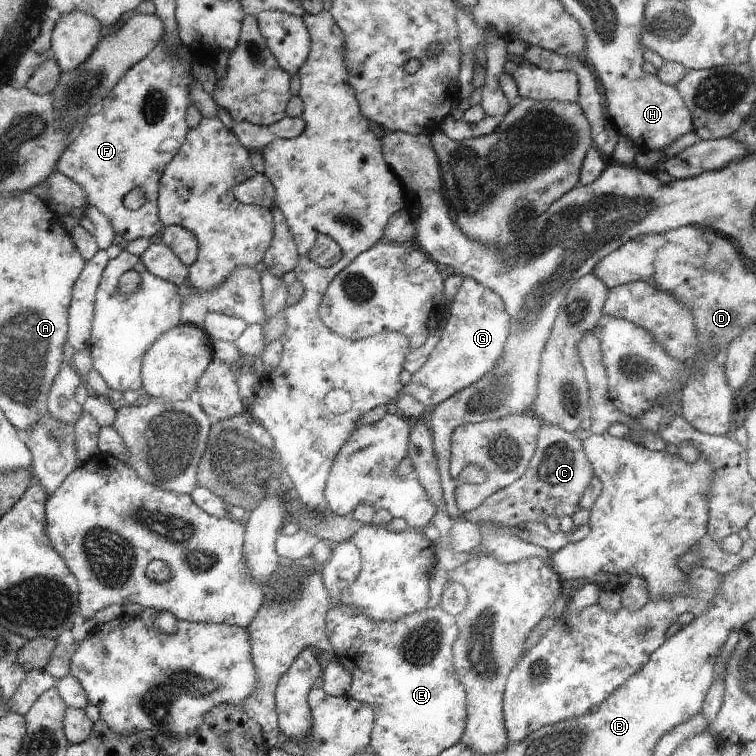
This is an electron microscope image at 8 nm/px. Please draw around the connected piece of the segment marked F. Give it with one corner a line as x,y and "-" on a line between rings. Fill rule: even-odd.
164,40
159,41
160,44
157,44
146,58
124,73
111,90
111,96
103,100
102,110
87,118
80,135
65,147
61,157
57,159
57,170
82,187
88,206
97,208
108,218
120,242
150,238
162,230
157,207
160,179
166,165
186,143
186,134
190,129
187,123
187,109
191,105
188,84
182,84
184,80
180,78
181,74
191,73
190,64
166,52
170,48
164,44
-
133,188
141,188
145,192
145,204
135,211
122,205
124,196

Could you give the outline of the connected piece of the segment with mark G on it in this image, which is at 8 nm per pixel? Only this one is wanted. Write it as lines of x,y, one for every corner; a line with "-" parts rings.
461,275
461,282
450,306
450,318
443,328
440,341
417,372
404,380
400,394
409,394
429,411
453,394
478,382
494,368
502,356
505,342
511,334
512,320
503,300
474,278

